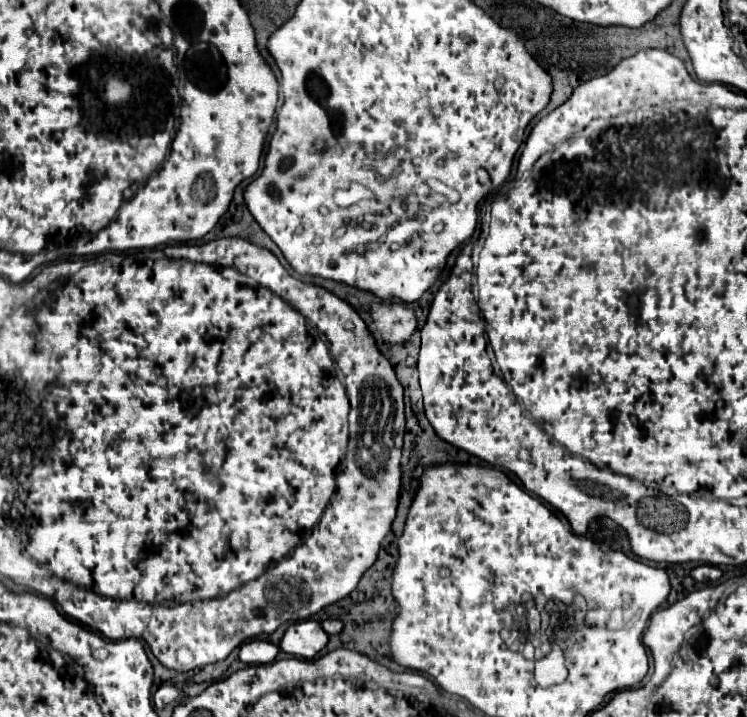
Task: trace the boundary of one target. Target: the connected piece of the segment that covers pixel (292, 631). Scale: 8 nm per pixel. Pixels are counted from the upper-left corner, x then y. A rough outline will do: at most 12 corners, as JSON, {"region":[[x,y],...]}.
{"region":[[316,620],[288,626],[280,648],[314,658],[328,642]]}

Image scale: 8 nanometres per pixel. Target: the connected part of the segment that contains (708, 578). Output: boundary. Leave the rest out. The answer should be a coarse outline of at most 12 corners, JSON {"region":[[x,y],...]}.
{"region":[[700,564],[690,574],[696,582],[718,582],[722,570]]}

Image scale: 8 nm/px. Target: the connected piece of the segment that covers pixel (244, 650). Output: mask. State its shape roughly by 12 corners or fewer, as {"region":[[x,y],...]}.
{"region":[[268,640],[240,646],[244,664],[270,664],[280,648]]}

